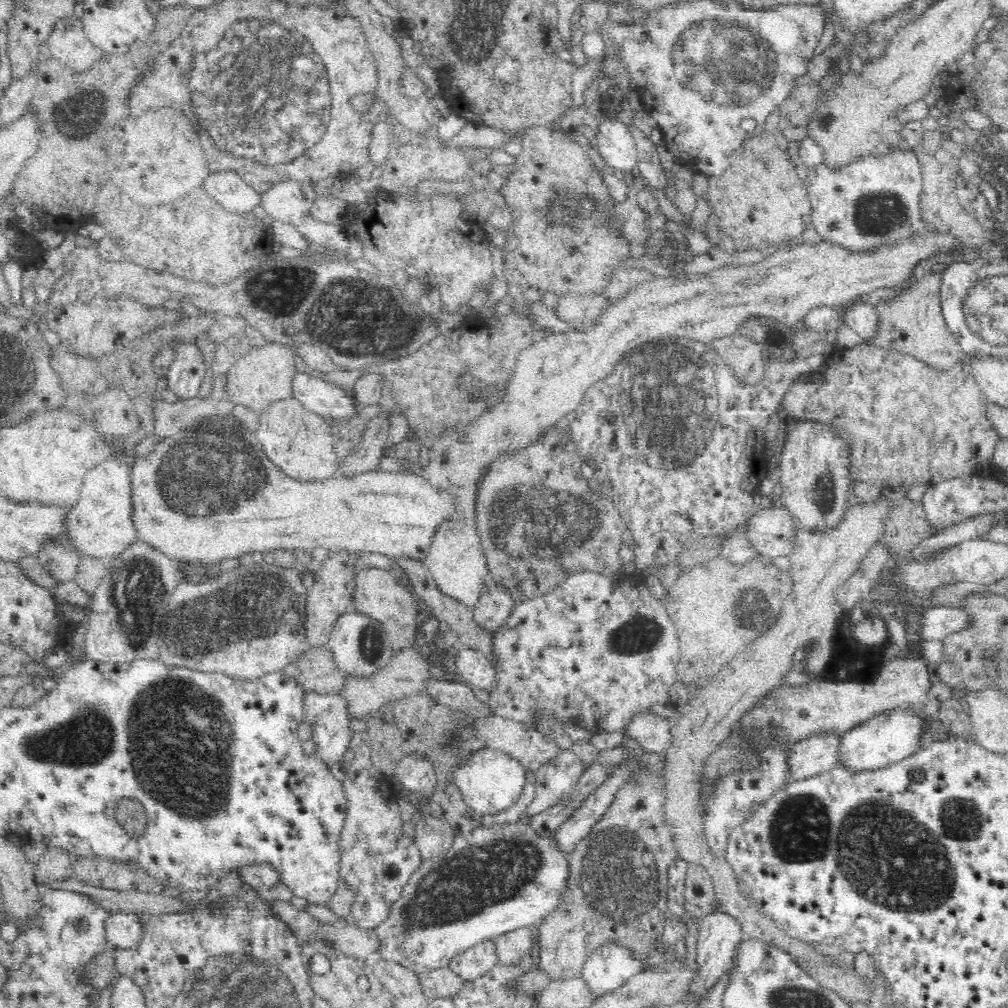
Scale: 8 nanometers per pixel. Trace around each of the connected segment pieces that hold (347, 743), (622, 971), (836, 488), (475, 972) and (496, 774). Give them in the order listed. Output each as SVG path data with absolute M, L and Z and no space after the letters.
M307 693L305 698L306 714L305 722L308 722L312 730L312 740L316 746L316 754L328 766L335 762L347 758L351 753L351 742L355 735L352 734L351 717L348 714L348 700L338 694L320 694Z
M605 942L593 950L581 969L596 996L602 996L623 986L634 974L641 972L642 959L631 947L619 942Z
M806 418L798 420L792 426L786 426L786 440L782 454L778 458L780 466L780 483L782 487L782 498L779 502L785 507L794 518L799 527L808 531L826 530L834 528L840 524L844 511L850 505L850 456L852 456L852 446L848 444L846 436L836 430L834 424L830 422L816 422L816 419Z
M488 939L486 942L474 943L466 950L462 950L452 957L448 968L468 981L483 975L498 962L494 939Z
M488 746L473 751L469 758L460 763L460 768L454 772L454 781L468 806L480 810L483 815L495 815L514 806L520 798L527 771L520 761Z

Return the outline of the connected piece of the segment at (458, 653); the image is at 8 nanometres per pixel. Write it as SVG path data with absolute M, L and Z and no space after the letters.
M458 648L455 652L454 666L458 679L472 687L490 690L495 682L495 670L488 657L480 650Z

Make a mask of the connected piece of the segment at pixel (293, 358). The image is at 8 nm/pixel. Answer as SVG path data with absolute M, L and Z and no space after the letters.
M266 342L264 346L248 350L230 370L228 374L227 398L234 404L245 404L250 409L261 409L276 399L287 399L293 396L292 382L299 361L296 349L290 344Z

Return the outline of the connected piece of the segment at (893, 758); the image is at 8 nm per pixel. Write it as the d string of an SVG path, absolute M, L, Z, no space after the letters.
M900 707L888 710L874 718L846 731L841 736L840 763L850 769L864 770L885 767L912 756L923 745L923 737L935 725L934 717L926 717L926 712L915 707Z

